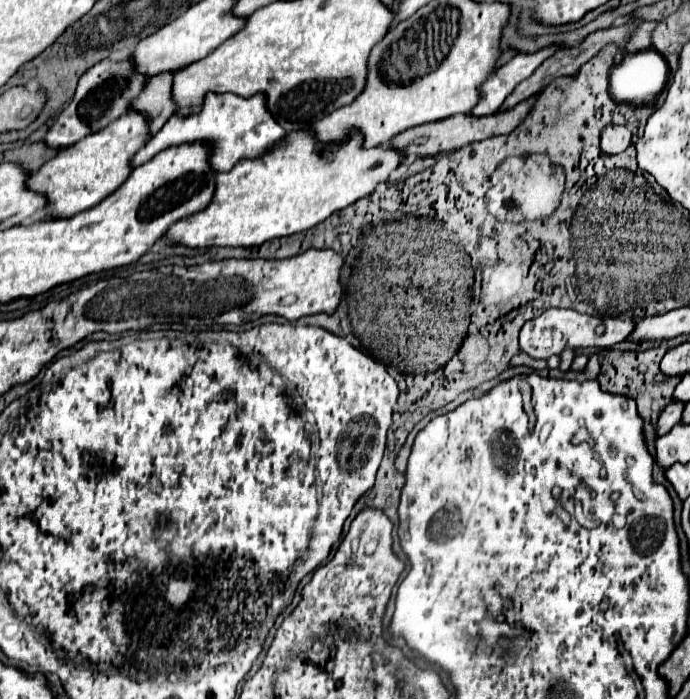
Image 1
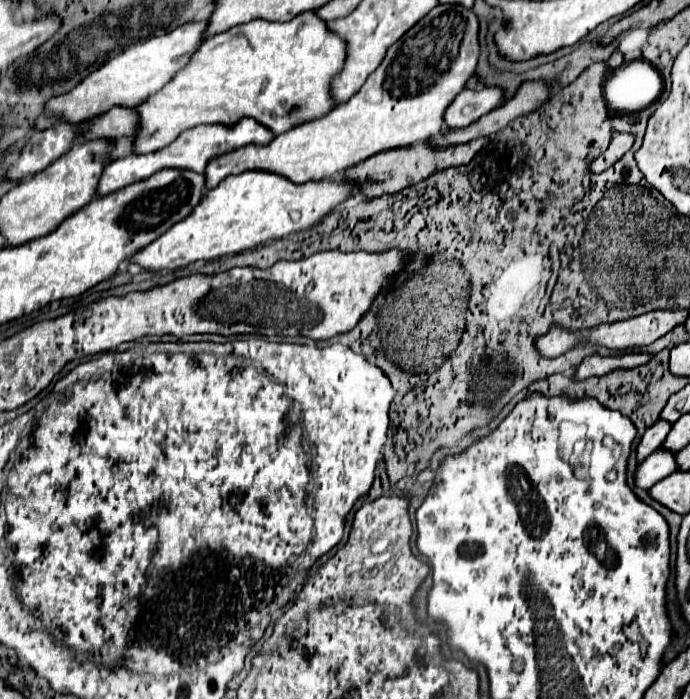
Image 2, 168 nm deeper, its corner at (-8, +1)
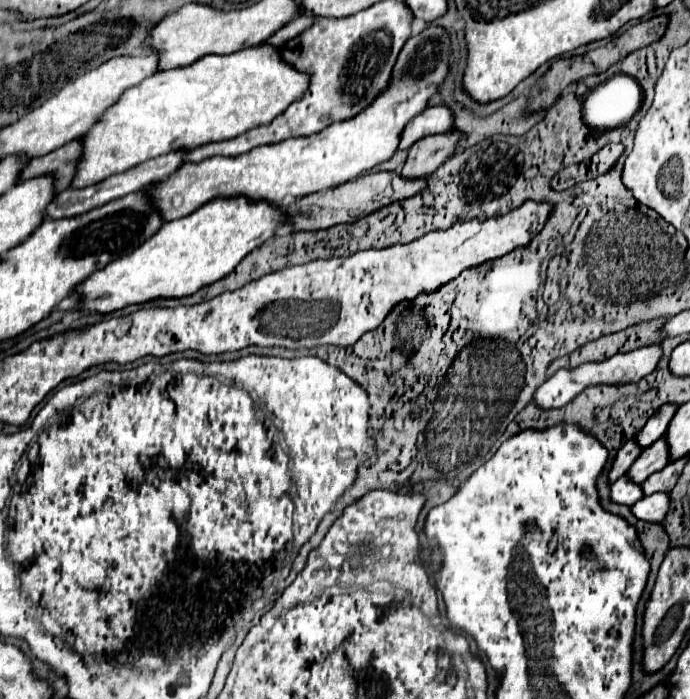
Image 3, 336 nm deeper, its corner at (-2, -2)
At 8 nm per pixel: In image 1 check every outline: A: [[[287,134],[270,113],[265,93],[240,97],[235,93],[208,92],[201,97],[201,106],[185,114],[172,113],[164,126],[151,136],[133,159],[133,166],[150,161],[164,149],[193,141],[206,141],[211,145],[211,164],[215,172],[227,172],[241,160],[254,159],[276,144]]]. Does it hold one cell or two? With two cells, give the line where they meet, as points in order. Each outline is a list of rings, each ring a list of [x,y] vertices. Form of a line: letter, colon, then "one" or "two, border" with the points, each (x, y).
A: one

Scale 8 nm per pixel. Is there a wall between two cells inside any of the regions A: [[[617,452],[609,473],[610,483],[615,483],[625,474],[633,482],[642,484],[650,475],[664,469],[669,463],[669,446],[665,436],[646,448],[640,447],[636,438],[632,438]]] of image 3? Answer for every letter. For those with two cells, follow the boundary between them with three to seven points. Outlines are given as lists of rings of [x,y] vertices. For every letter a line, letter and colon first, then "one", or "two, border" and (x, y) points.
A: two, border (643, 448), (633, 461), (626, 473)

